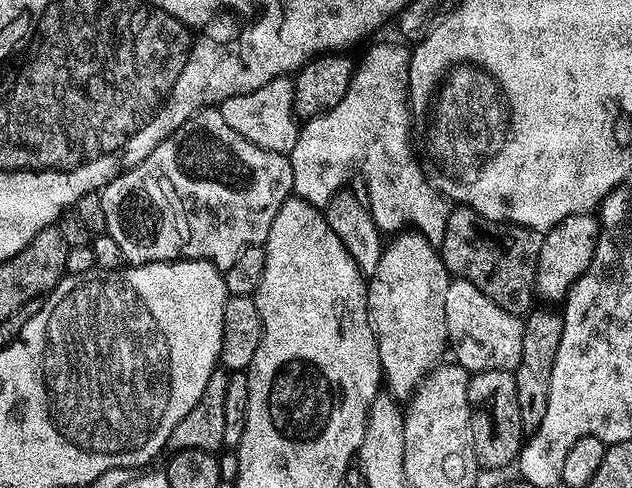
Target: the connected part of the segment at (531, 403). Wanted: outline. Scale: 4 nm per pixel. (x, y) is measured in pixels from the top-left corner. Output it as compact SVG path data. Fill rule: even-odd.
M534 307L524 314L523 320L523 355L512 370L515 379L515 395L519 399L519 419L525 431L537 429L543 423L543 414L547 411L547 395L551 391L551 367L555 367L555 351L559 351L559 339L563 339L564 316L556 308Z

